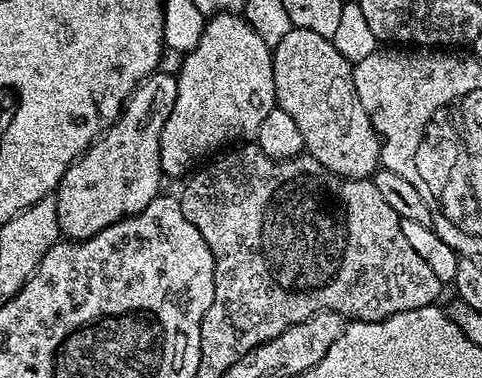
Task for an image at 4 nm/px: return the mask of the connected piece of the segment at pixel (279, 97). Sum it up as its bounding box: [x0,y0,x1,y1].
[272,27,381,180]

